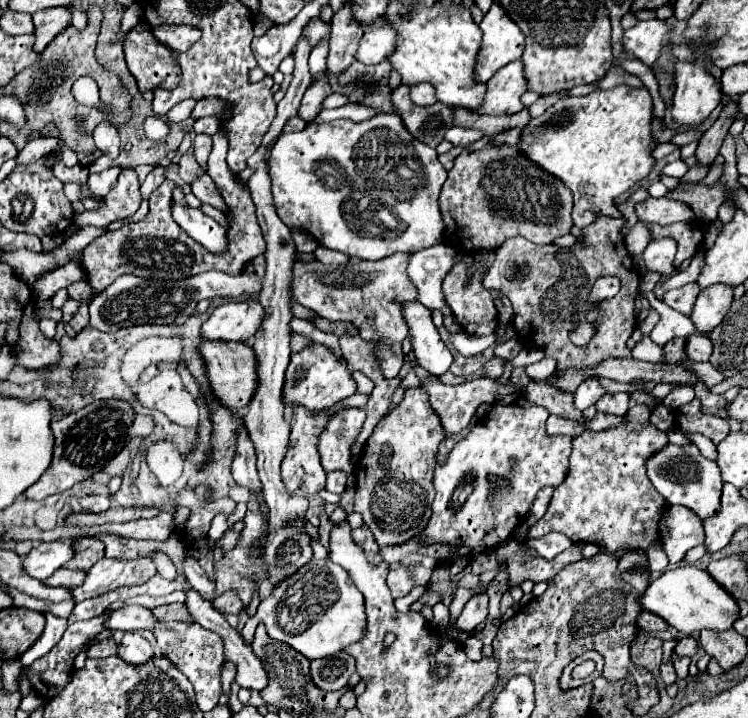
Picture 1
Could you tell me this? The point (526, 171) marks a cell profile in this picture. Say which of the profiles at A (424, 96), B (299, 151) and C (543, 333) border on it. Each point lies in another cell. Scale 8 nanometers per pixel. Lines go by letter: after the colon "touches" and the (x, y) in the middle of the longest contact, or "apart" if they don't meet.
A: apart
B: touches (439, 206)
C: touches (524, 238)

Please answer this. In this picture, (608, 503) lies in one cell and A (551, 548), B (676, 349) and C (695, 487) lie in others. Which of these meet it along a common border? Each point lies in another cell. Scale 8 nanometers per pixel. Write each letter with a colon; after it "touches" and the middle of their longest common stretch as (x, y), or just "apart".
A: touches (556, 532)
B: apart
C: touches (648, 476)

